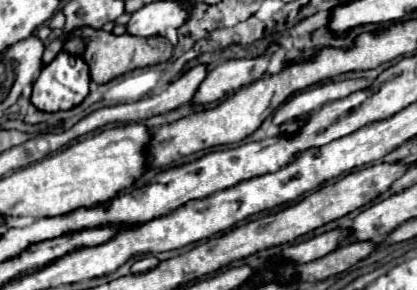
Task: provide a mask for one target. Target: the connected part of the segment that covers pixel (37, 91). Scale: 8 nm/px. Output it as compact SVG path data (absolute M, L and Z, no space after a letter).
M61 51L49 65L43 67L41 75L37 77L35 85L33 85L33 95L31 95L31 103L39 109L39 111L67 111L77 107L89 93L89 83L91 83L91 75L89 75L89 65L83 61L83 57L73 55L73 53L65 53Z

